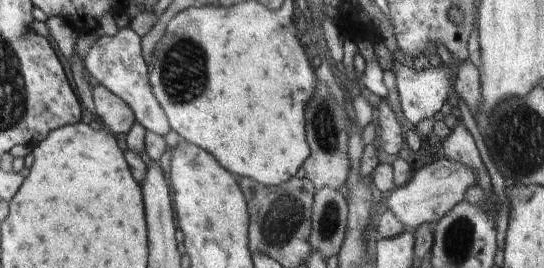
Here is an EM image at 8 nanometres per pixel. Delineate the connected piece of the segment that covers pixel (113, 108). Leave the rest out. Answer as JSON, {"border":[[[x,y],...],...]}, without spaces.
{"border":[[[101,84],[92,90],[92,97],[96,108],[94,111],[111,132],[127,134],[131,130],[136,116],[122,98],[115,96]]]}

